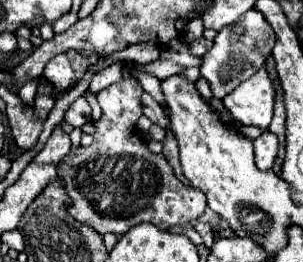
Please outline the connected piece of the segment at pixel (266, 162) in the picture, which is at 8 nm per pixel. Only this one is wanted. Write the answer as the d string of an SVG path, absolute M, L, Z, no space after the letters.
M264 131L256 141L254 141L254 151L256 151L256 167L260 171L272 169L276 155L280 149L280 141L272 131Z

